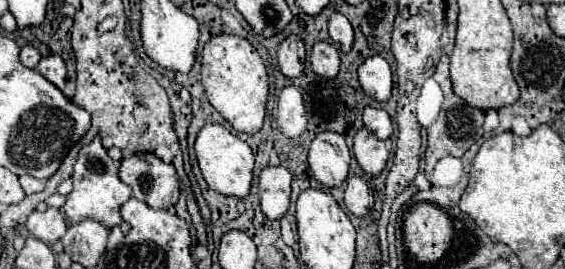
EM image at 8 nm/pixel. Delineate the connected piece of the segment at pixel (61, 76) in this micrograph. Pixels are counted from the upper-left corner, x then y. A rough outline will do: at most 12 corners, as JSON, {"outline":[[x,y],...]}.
{"outline":[[59,55],[43,57],[35,67],[47,81],[63,89],[67,71]]}

